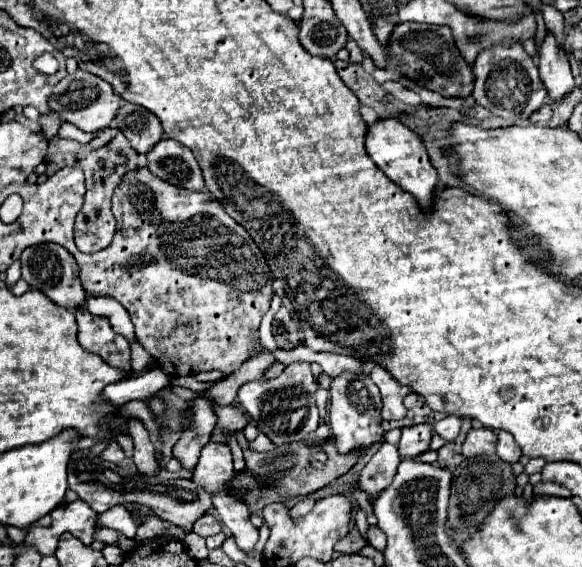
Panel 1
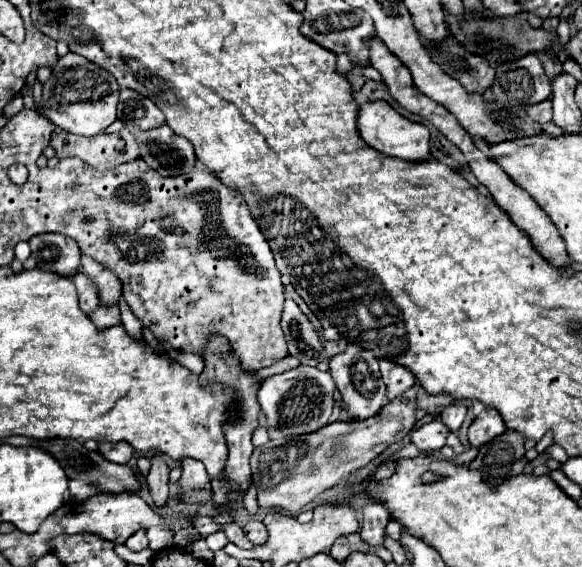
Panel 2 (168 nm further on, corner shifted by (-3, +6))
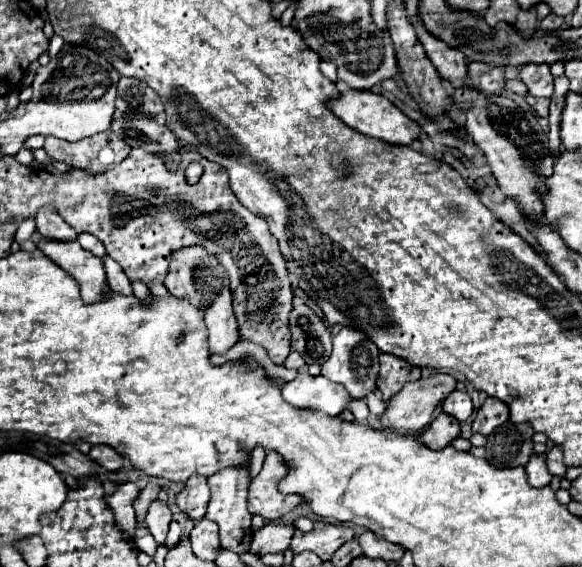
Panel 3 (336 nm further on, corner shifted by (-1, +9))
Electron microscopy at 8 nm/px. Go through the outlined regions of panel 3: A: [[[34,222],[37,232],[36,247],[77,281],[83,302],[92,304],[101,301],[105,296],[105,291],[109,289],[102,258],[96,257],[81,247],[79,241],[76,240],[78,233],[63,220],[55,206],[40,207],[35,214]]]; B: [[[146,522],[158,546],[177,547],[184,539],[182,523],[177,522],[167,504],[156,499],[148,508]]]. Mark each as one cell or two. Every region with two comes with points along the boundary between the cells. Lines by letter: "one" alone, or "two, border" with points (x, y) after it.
A: two, border (37, 237), (55, 239), (59, 242), (76, 240)
B: two, border (174, 518), (168, 526), (165, 539), (166, 545)

